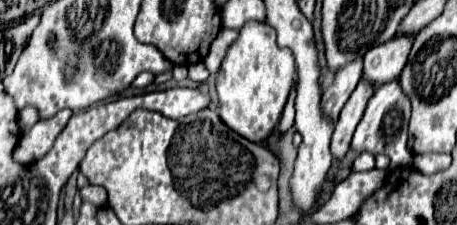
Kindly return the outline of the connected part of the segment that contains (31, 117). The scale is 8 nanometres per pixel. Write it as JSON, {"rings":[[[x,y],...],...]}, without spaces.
{"rings":[[[25,106],[23,110],[19,110],[19,116],[17,116],[17,122],[21,126],[23,132],[29,132],[31,126],[39,120],[39,114],[35,110],[35,106]]]}

